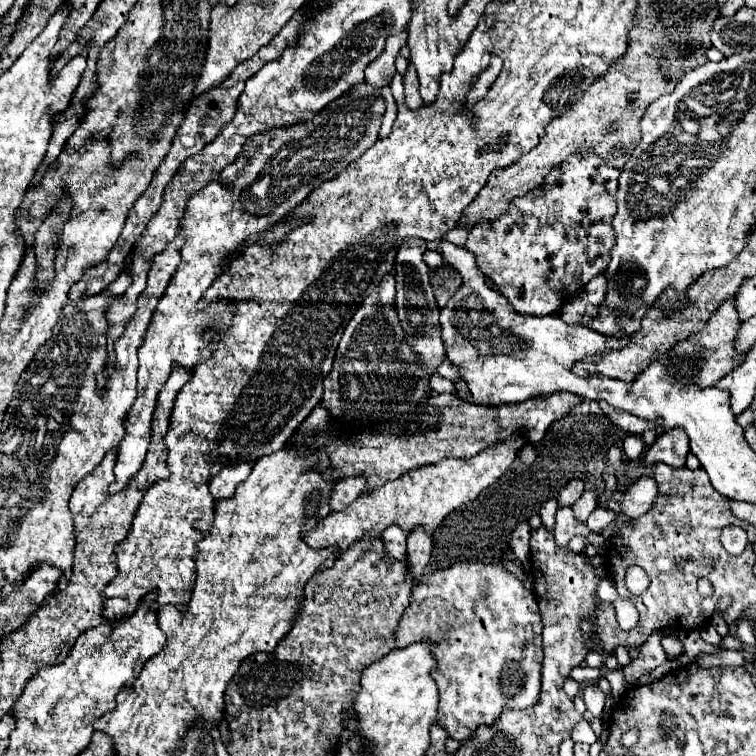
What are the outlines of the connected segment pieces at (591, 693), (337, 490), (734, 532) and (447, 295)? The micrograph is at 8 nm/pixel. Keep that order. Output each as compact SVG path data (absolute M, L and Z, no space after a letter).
M596 682L586 684L586 688L584 688L584 692L582 692L582 698L584 698L588 710L590 710L596 718L600 718L600 714L602 714L602 710L604 710L604 700L606 700L606 696L604 696L604 692L596 686Z
M350 478L350 480L338 482L330 496L332 512L344 510L350 502L354 502L364 492L366 492L366 480L362 480L362 478Z
M726 526L722 530L722 546L730 552L730 554L742 554L748 540L746 540L746 532L740 526Z
M444 266L444 268L436 268L436 270L432 270L432 274L430 274L430 282L432 284L440 284L440 292L436 290L436 304L438 304L438 308L444 308L446 306L446 302L454 296L454 292L458 290L458 282L456 280L460 280L462 282L462 276L458 274L458 272L454 272L454 268L452 266Z

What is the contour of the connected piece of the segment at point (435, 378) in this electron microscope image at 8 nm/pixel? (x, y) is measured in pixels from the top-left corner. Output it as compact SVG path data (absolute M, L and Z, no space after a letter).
M432 374L430 376L430 388L434 392L448 392L448 394L454 394L456 392L456 388L452 386L452 382L446 380L446 378L440 378L438 374Z

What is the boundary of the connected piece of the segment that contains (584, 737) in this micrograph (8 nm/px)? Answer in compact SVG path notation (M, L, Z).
M582 720L580 724L576 724L574 726L574 730L572 730L572 736L570 736L574 742L586 742L586 744L594 744L598 738L596 738L596 734L592 732L592 728L590 728L590 724L586 722L586 720Z

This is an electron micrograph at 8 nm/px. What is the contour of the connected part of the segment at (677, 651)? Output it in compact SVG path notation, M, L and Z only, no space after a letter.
M674 634L664 636L662 646L664 646L664 650L666 650L668 660L676 660L678 656L682 656L682 654L684 654L684 644L682 644L682 642L680 642L680 638L678 638L678 636L674 636Z

